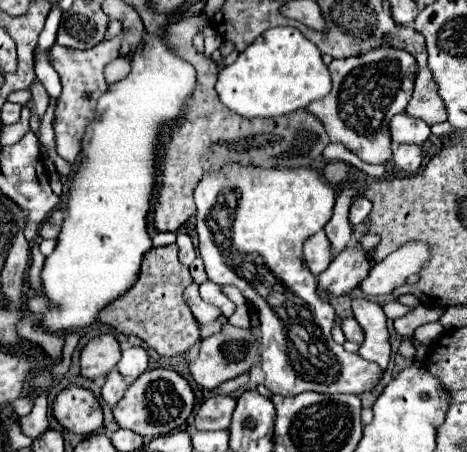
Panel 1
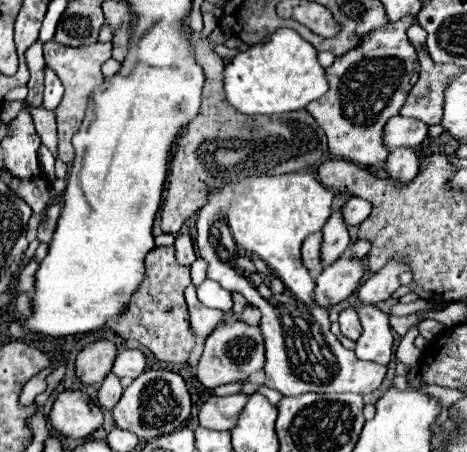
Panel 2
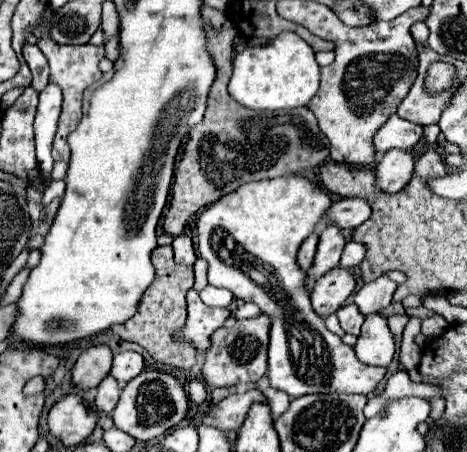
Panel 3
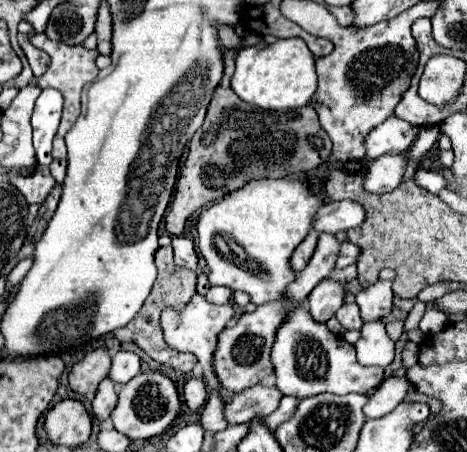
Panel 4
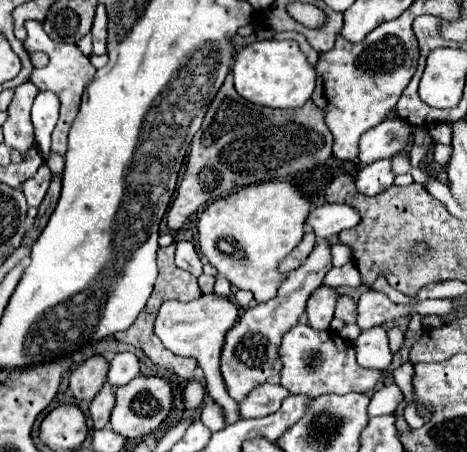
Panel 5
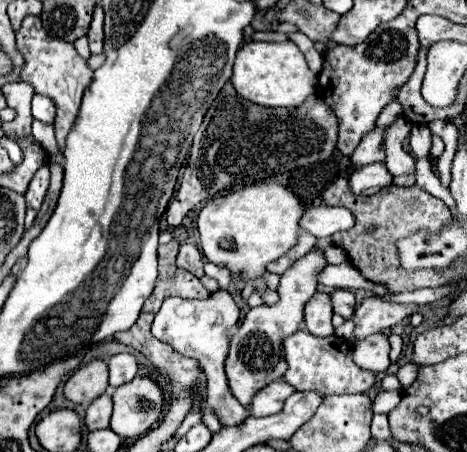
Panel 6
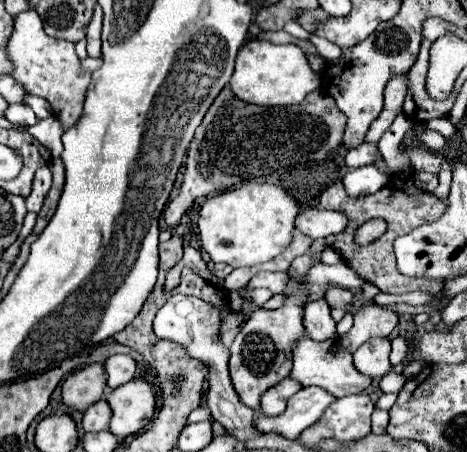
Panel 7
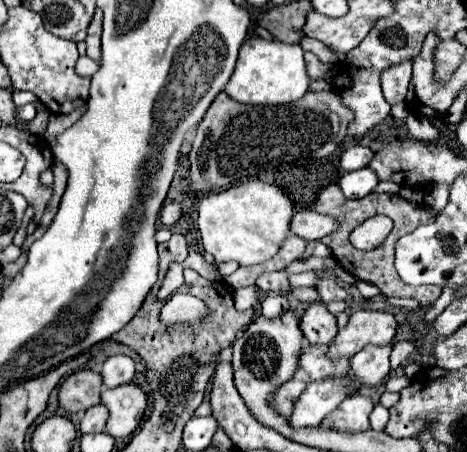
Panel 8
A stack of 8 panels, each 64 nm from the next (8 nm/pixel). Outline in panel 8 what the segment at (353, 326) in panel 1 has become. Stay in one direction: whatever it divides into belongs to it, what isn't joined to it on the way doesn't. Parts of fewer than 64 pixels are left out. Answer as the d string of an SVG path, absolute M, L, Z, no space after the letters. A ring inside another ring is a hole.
M326 274L318 280L318 292L322 296L322 302L338 302L338 300L346 300L348 292L346 288L342 288L340 284L336 284L336 278Z

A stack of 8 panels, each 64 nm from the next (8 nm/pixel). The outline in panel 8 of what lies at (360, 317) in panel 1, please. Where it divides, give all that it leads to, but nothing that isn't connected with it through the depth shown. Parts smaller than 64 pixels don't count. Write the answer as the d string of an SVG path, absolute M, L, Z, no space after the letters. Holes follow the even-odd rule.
M368 344L368 348L352 356L350 366L362 386L382 384L390 372L390 346Z

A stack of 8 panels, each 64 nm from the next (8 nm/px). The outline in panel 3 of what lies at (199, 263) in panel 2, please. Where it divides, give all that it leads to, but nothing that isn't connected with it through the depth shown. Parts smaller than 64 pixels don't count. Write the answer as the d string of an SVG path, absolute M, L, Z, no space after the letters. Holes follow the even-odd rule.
M198 258L194 264L194 285L193 288L197 292L201 292L208 284L207 281L208 264L204 259Z

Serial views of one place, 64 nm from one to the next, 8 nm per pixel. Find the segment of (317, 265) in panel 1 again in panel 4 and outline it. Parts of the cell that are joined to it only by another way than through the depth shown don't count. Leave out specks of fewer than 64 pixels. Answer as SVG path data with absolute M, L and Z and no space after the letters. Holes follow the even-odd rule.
M310 230L310 234L302 240L302 244L296 248L296 252L292 254L292 268L296 272L302 272L308 264L308 260L312 258L314 254L314 248L316 248L316 242L318 242L318 232L316 230Z

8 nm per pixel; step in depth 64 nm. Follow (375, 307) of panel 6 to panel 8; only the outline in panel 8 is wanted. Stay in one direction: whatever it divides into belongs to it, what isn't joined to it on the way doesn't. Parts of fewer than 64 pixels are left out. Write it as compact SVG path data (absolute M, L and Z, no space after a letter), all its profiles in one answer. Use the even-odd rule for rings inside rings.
M358 310L350 316L346 328L330 344L330 358L352 358L366 344L392 344L396 336L396 318L382 310Z

